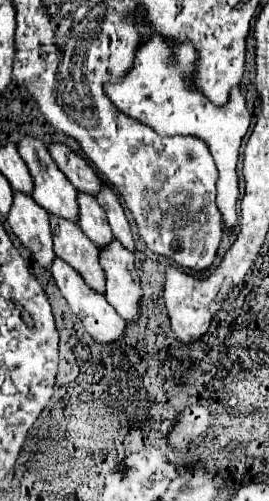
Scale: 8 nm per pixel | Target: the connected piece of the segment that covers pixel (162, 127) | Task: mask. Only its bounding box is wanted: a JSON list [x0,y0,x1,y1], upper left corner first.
[105,36,251,226]

